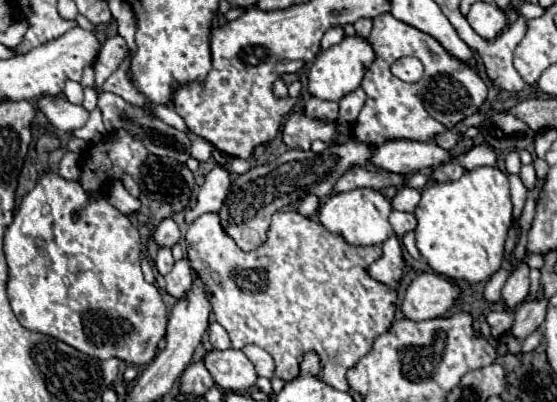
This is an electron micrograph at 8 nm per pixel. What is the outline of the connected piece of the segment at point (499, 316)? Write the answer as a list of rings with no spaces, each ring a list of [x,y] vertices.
[[[512,309],[488,313],[488,325],[490,325],[490,331],[492,331],[494,339],[500,339],[508,333],[508,327],[512,327],[512,315],[514,315]]]

